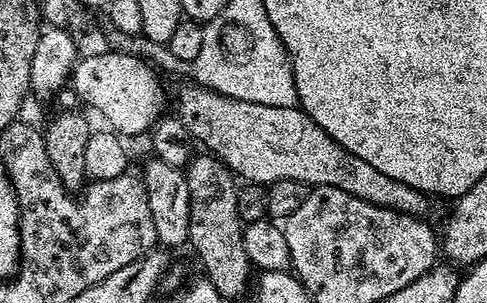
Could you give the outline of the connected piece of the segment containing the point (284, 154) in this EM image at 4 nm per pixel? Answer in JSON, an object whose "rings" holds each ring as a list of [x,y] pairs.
{"rings":[[[196,82],[190,85],[177,96],[176,115],[185,124],[190,137],[194,141],[202,140],[209,147],[206,149],[242,181],[262,186],[274,184],[276,180],[335,186],[363,202],[401,212],[406,218],[426,215],[430,197],[403,182],[395,182],[395,178],[387,178],[387,174],[375,170],[371,162],[355,158],[355,154],[339,146],[339,142],[335,142],[331,134],[320,128],[300,107],[259,106],[224,96],[211,88],[202,88]]]}

